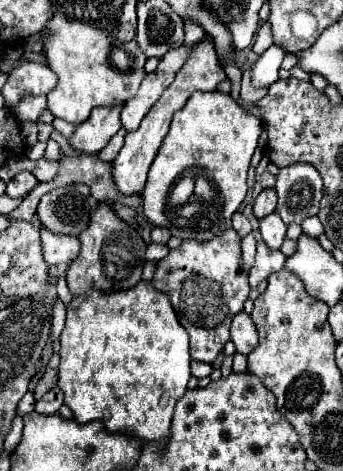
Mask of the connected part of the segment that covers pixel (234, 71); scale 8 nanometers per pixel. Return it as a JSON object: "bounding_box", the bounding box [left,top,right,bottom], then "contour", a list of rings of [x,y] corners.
{"bounding_box":[224,62,242,100],"contour":[[[234,62],[224,64],[224,72],[226,72],[226,76],[228,76],[230,82],[232,82],[232,92],[230,92],[230,96],[232,96],[234,100],[238,100],[238,92],[240,92],[240,76],[242,76],[242,72],[236,68]]]}

